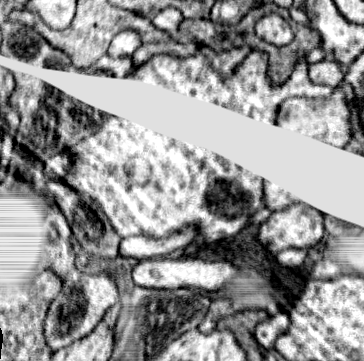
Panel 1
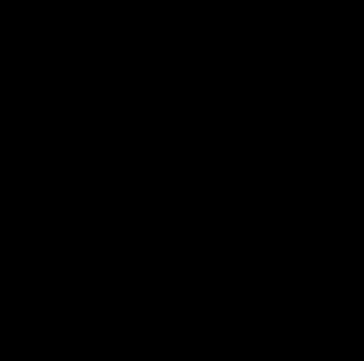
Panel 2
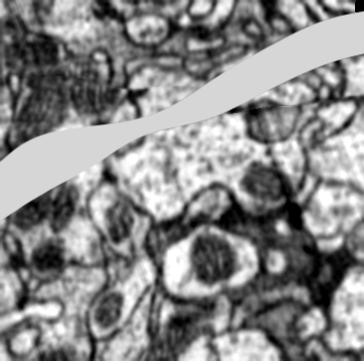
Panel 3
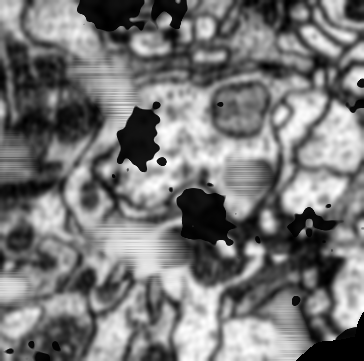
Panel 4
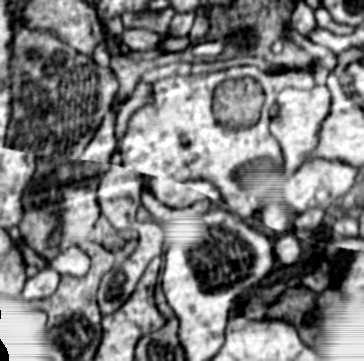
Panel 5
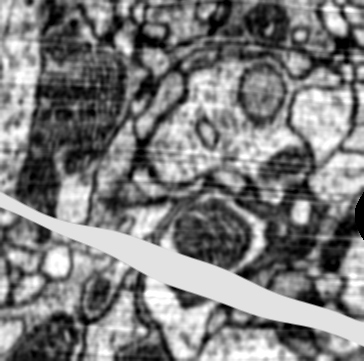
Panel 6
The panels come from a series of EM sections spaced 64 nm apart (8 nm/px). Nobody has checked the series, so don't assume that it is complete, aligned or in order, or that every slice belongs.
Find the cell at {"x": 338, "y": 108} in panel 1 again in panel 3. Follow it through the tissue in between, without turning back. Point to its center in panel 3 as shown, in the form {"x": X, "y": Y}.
{"x": 355, "y": 155}

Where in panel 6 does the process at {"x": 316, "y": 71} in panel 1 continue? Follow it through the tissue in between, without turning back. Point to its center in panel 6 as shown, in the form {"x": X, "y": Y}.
{"x": 321, "y": 118}

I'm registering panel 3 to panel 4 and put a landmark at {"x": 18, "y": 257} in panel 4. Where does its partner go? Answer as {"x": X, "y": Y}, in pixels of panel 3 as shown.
{"x": 49, "y": 273}

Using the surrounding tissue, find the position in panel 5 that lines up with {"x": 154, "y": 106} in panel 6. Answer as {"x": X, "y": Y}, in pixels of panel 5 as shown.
{"x": 132, "y": 117}

